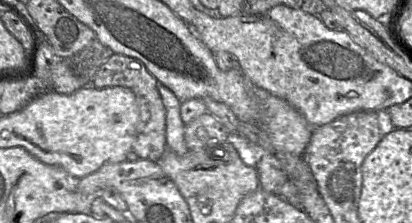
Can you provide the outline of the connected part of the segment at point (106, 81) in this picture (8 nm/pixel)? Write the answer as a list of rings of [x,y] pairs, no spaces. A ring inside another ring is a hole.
[[[113,54],[94,75],[91,85],[96,89],[121,86],[130,89],[136,98],[139,109],[137,135],[132,151],[143,160],[158,161],[167,150],[166,144],[166,110],[157,88],[157,80],[139,61]]]

